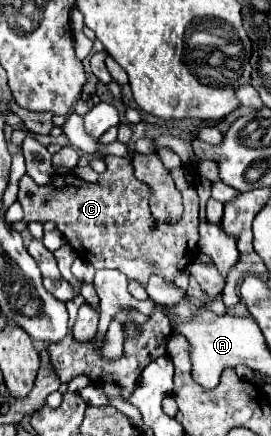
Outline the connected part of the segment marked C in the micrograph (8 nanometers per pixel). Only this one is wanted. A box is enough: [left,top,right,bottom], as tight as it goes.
[18,156,198,288]

